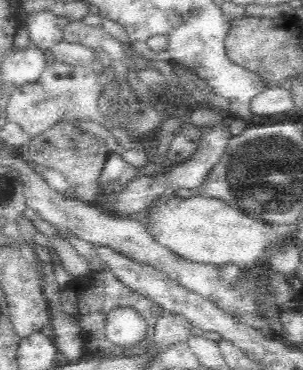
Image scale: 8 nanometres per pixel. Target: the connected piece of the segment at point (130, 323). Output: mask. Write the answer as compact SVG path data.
M115 308L106 318L106 340L119 349L129 350L148 334L147 322L133 308Z

